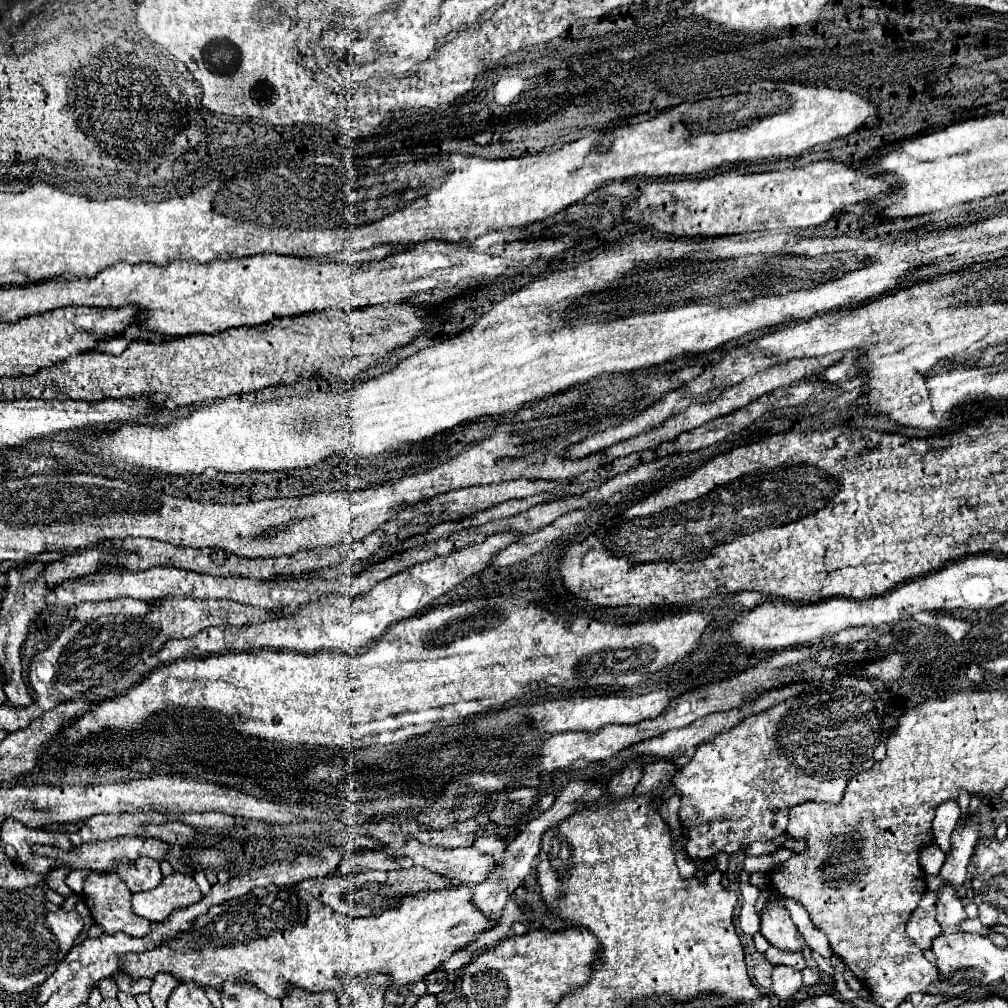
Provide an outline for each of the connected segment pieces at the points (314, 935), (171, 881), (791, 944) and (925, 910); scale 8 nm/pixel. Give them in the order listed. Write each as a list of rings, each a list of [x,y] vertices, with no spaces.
[[[297,885],[291,887],[257,887],[243,897],[213,905],[205,915],[197,917],[191,929],[177,933],[173,939],[161,941],[155,949],[145,953],[125,953],[119,957],[119,973],[129,979],[153,979],[157,973],[171,973],[179,983],[191,981],[207,989],[223,989],[225,981],[245,981],[257,985],[265,995],[283,999],[289,987],[297,987],[309,993],[333,991],[341,983],[341,975],[359,977],[361,973],[389,973],[389,989],[403,991],[409,983],[423,981],[427,973],[435,971],[457,949],[475,939],[477,933],[491,929],[493,925],[471,905],[471,889],[467,885],[441,891],[421,891],[419,895],[407,895],[401,903],[385,911],[379,917],[351,919],[335,913],[321,901],[313,899]]]
[[[173,873],[165,877],[153,891],[141,891],[133,895],[133,911],[139,917],[161,923],[173,911],[189,907],[203,897],[195,879],[185,873]]]
[[[769,905],[761,911],[761,933],[777,949],[791,953],[801,953],[805,949],[805,939],[783,905]]]
[[[927,891],[921,897],[917,909],[913,911],[913,915],[907,923],[909,941],[921,949],[931,949],[933,939],[939,937],[939,933],[941,933],[937,919],[935,919],[935,907],[937,907],[937,893]]]

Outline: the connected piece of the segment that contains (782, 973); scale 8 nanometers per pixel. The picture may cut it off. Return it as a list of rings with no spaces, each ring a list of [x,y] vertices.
[[[777,965],[775,967],[771,991],[775,993],[775,997],[779,1001],[791,999],[801,989],[801,985],[803,985],[801,973],[797,969],[791,969],[791,967],[785,967],[785,965]]]

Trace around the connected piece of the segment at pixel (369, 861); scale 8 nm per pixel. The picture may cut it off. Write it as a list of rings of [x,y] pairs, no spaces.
[[[357,851],[343,855],[341,865],[335,869],[335,875],[359,875],[365,871],[391,871],[395,863],[393,855],[387,851]]]

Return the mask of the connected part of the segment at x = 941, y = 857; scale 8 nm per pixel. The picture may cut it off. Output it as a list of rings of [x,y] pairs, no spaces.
[[[933,843],[925,849],[921,849],[921,869],[927,873],[927,875],[939,875],[939,869],[945,861],[945,853]]]

